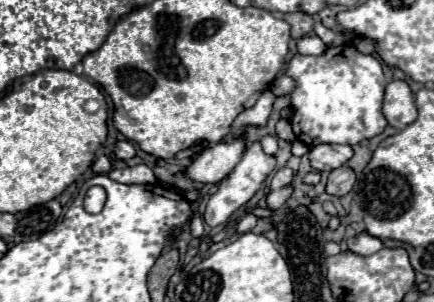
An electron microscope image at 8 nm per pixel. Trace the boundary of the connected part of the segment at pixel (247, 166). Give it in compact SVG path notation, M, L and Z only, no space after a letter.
M257 142L257 144L251 144L251 146L245 150L241 162L235 166L235 170L233 170L225 180L221 180L219 190L217 190L215 194L209 196L207 206L205 206L205 212L203 212L205 222L207 222L211 228L225 224L225 222L231 218L233 212L237 212L243 204L247 204L247 202L257 194L261 182L266 180L268 175L274 170L275 166L275 156L265 154L259 142Z

